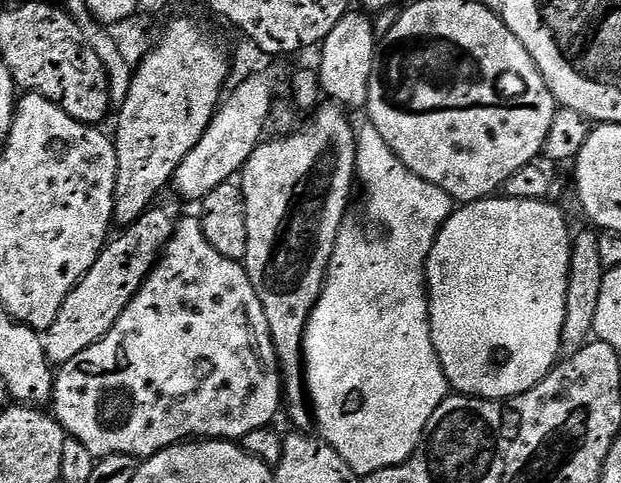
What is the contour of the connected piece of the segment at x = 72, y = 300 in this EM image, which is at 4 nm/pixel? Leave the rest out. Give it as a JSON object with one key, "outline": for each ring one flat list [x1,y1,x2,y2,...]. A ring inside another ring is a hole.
{"outline":[[165,206,162,210,150,208,135,224,124,227,121,235,102,250,101,255,91,264,87,276,75,284,75,288,63,300,63,308,59,308,59,316,55,316,55,324,43,331,45,355,50,366,60,368,67,360,75,360,79,352,87,352,91,344,103,340,111,328,115,328,115,320,123,316,123,308,127,308,130,300,139,292,153,266,161,256,173,231,177,229,179,213,173,206]]}

